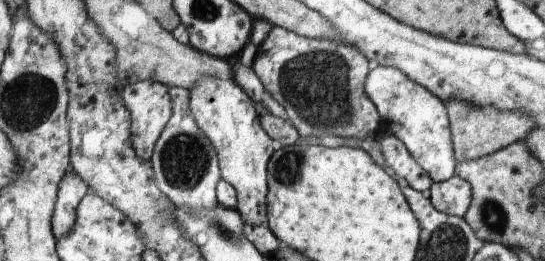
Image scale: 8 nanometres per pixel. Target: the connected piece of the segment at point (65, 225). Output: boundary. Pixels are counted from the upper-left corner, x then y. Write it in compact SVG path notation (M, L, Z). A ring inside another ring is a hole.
M72 170L59 183L58 204L54 213L54 234L58 241L72 231L76 223L77 207L88 193L87 183Z

